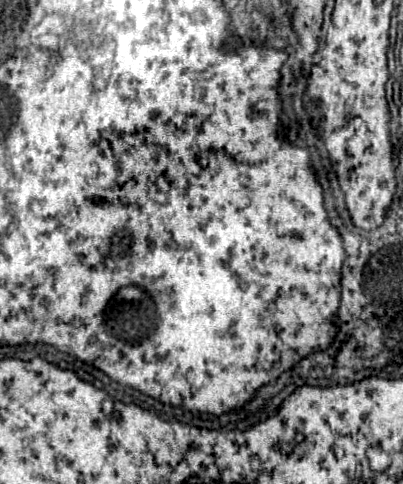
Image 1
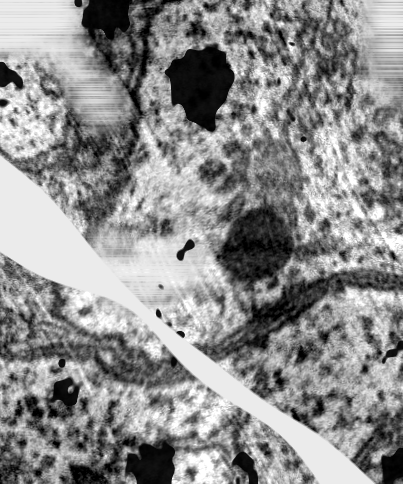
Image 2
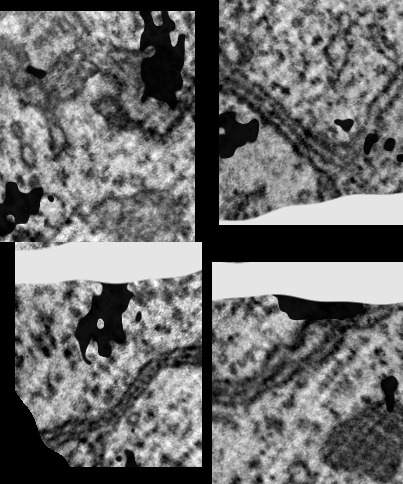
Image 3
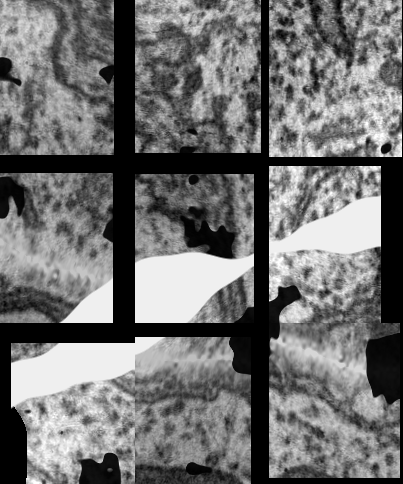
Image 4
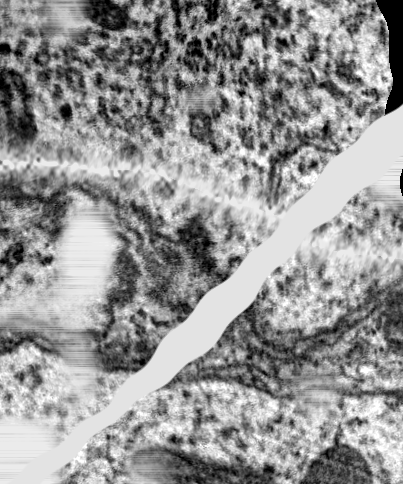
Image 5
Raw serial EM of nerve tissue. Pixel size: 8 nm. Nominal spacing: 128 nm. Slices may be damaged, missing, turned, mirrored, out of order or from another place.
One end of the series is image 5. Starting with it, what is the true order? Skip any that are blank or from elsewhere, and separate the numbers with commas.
5, 4, 3, 2, 1

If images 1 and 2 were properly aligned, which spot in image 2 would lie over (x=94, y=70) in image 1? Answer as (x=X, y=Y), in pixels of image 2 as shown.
(x=295, y=3)

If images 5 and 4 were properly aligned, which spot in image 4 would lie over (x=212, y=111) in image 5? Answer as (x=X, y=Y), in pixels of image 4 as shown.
(x=277, y=109)

